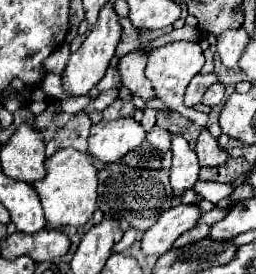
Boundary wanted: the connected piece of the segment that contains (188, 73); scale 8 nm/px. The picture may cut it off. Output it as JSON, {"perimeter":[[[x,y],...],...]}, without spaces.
{"perimeter":[[[175,41],[175,43],[169,43],[169,45],[165,45],[165,47],[159,47],[159,49],[149,51],[147,79],[151,81],[157,99],[161,99],[163,103],[167,103],[169,109],[173,109],[173,111],[180,113],[183,117],[205,128],[208,121],[207,114],[193,108],[183,107],[183,95],[185,95],[187,83],[201,71],[203,63],[205,63],[205,57],[203,57],[203,51],[201,51],[199,43]]]}

